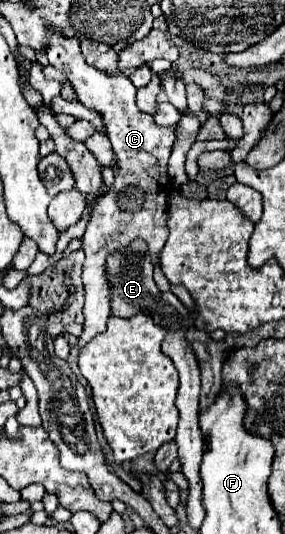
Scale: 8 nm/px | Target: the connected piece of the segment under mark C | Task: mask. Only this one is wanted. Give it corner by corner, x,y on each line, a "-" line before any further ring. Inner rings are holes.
48,29
46,55
52,67
62,71
66,79
72,83
78,101
88,109
100,111
104,127
108,131
108,139
118,157
118,171
112,189
98,199
94,213
88,221
86,233
82,237
82,251
86,255
82,267
84,281
84,329
78,337
78,347
82,349
90,339
98,333
106,331
106,321
112,315
110,305
110,283
106,283
106,259
114,251
128,247
134,239
142,239
148,245
152,263
158,263
158,253
162,251
168,229
166,229
166,203
170,181
166,175
168,157
174,147
174,127
158,127
152,115
142,113
136,103
136,87
126,75
110,77
96,67
90,67
82,59
78,39
70,39
66,35
58,35
58,31

